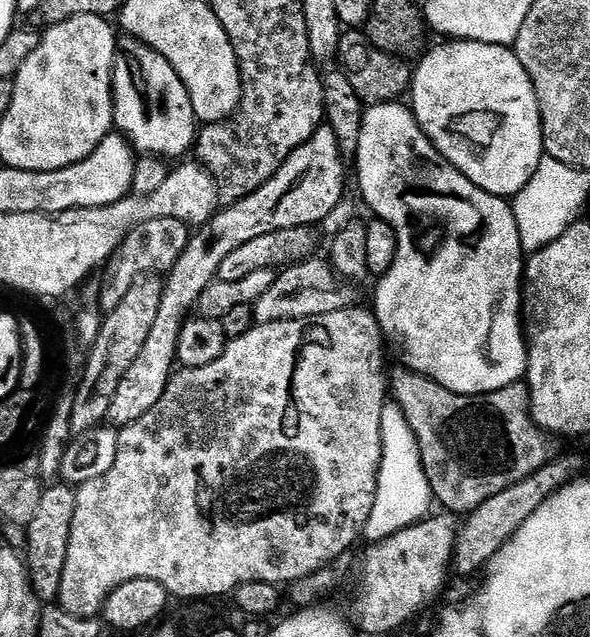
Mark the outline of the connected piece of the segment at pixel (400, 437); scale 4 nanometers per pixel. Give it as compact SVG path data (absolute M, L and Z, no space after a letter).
M393 400L387 401L382 407L380 432L382 433L382 466L378 469L378 495L364 531L365 541L370 541L370 544L385 542L393 534L399 534L409 526L417 526L429 515L426 513L430 510L430 502L432 506L430 485L428 476L424 472L418 441L404 412Z

